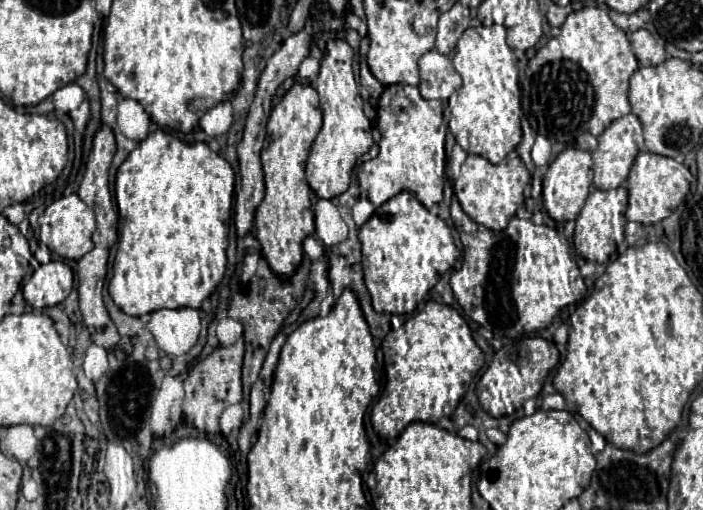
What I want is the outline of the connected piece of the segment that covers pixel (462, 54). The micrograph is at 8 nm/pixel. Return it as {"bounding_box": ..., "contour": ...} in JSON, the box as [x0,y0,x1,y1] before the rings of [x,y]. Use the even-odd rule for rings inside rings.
{"bounding_box":[448,25,521,163],"contour":[[[479,25],[467,29],[449,57],[463,77],[463,85],[448,100],[451,111],[448,129],[467,153],[499,163],[521,141],[521,91],[515,53],[505,41],[505,27]]]}

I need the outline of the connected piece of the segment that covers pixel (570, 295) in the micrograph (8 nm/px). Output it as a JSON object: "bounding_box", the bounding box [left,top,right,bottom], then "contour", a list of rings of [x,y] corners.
{"bounding_box":[451,201,587,337],"contour":[[[455,201],[451,203],[451,217],[455,229],[459,231],[459,239],[463,243],[463,263],[459,271],[451,273],[451,289],[455,299],[459,301],[463,313],[479,323],[481,327],[493,331],[501,337],[523,337],[535,331],[541,331],[551,325],[553,317],[569,303],[577,303],[587,295],[587,287],[579,273],[575,255],[571,253],[569,241],[553,227],[535,225],[531,219],[513,217],[505,231],[491,231],[475,221],[471,221],[461,205]]]}

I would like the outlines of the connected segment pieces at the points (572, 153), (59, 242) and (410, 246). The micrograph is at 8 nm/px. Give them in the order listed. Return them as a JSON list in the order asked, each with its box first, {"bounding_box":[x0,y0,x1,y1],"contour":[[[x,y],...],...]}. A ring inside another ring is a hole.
[{"bounding_box":[543,147,593,221],"contour":[[[567,147],[565,151],[561,151],[557,155],[557,159],[549,165],[545,177],[543,177],[543,201],[545,201],[545,209],[549,213],[551,219],[555,221],[573,221],[577,219],[589,189],[593,183],[593,159],[589,151],[583,149],[575,149],[575,147]]]},{"bounding_box":[39,193,95,259],"contour":[[[75,193],[61,197],[59,201],[51,203],[43,215],[39,217],[39,229],[41,229],[41,243],[49,247],[49,251],[65,257],[65,259],[81,259],[85,253],[93,249],[91,235],[95,231],[95,213],[93,209],[83,203]]]},{"bounding_box":[359,191,461,313],"contour":[[[403,191],[379,205],[371,219],[361,225],[359,241],[363,251],[363,279],[373,309],[379,313],[411,313],[429,293],[439,277],[455,265],[461,252],[447,223],[429,213],[415,195]]]}]

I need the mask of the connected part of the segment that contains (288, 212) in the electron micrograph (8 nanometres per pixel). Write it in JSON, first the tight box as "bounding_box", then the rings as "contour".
{"bounding_box":[255,83,323,275],"contour":[[[295,83],[291,91],[273,107],[269,117],[261,153],[265,199],[255,211],[255,237],[259,239],[261,253],[267,263],[271,263],[271,271],[275,271],[275,275],[295,275],[295,267],[299,267],[303,259],[303,239],[315,231],[315,213],[311,207],[317,203],[317,195],[303,177],[309,149],[321,129],[321,123],[323,119],[317,91],[305,83]]]}

